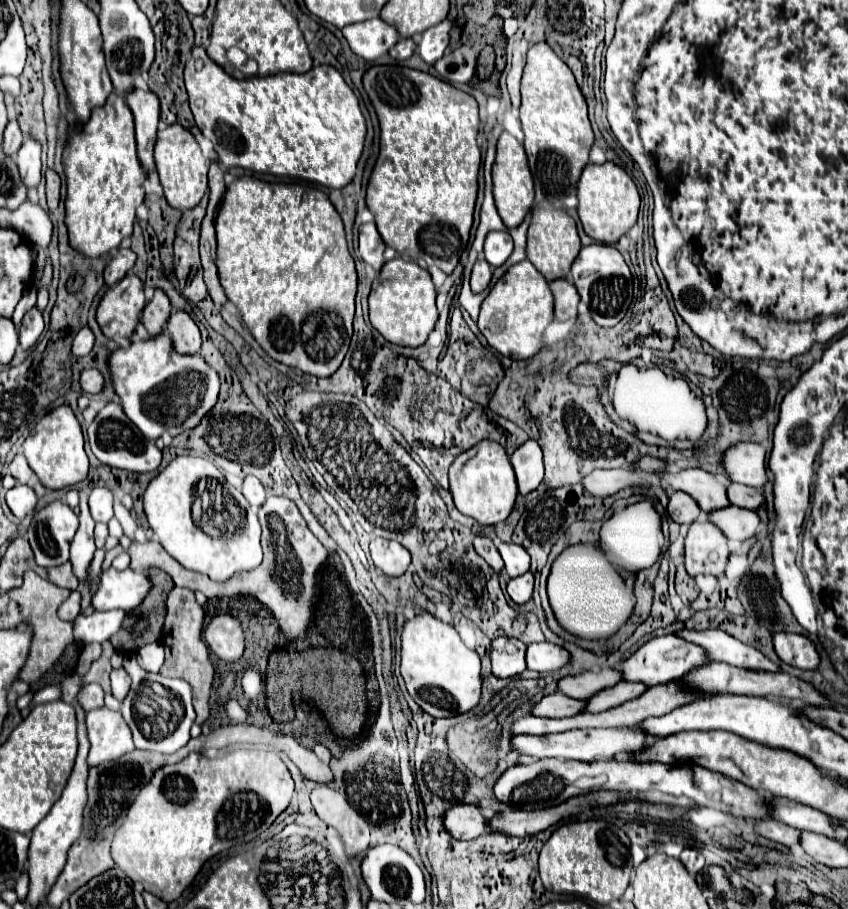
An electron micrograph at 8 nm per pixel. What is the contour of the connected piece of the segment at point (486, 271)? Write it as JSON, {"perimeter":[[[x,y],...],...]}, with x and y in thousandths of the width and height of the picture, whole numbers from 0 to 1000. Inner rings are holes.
{"perimeter":[[[565,284],[555,299],[555,319],[567,321],[577,312],[577,308],[579,308],[579,293],[572,284]]]}

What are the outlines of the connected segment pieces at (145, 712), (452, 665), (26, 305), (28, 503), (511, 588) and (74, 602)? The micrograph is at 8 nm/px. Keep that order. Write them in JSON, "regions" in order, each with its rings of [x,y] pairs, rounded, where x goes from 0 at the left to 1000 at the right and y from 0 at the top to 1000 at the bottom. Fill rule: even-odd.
{"regions":[[[[147,719],[145,735],[157,746],[150,768],[143,772],[143,785],[157,805],[159,823],[204,829],[223,816],[223,803],[230,794],[230,781],[225,777],[225,755],[211,746],[195,746],[190,741],[171,739],[162,733],[159,719]]],[[[496,673],[489,680],[480,682],[473,695],[473,744],[478,748],[480,761],[485,768],[508,788],[513,790],[529,790],[544,783],[555,781],[565,772],[567,763],[567,728],[560,715],[551,713],[539,693],[520,682],[515,682],[508,673]]],[[[37,315],[37,317],[32,317],[32,319],[27,321],[27,328],[22,330],[22,334],[20,334],[20,339],[18,339],[18,345],[15,345],[15,354],[18,354],[18,359],[20,359],[20,361],[25,359],[27,345],[41,337],[41,330],[44,330],[44,321],[41,321],[41,317]]],[[[20,532],[18,537],[11,539],[11,559],[22,572],[27,572],[34,563],[39,563],[41,554],[44,554],[44,546],[39,537]]],[[[621,629],[612,636],[603,636],[598,642],[598,651],[607,664],[624,662],[626,653],[629,653],[629,631]]],[[[88,649],[81,653],[81,658],[70,667],[70,680],[86,684],[86,680],[93,675],[93,667],[96,667],[96,653]]]]}

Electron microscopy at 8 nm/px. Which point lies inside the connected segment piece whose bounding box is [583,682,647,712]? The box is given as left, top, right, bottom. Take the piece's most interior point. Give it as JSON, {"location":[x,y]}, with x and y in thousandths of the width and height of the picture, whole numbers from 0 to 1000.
{"location":[736,760]}

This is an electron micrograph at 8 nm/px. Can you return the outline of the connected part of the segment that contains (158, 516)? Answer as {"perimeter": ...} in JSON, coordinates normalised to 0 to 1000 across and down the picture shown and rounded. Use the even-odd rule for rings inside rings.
{"perimeter":[[[209,502],[206,506],[202,506],[197,515],[176,530],[169,552],[173,572],[188,598],[213,623],[221,623],[221,627],[239,629],[251,640],[268,640],[268,636],[275,636],[282,629],[301,627],[301,623],[305,623],[305,618],[310,616],[308,579],[303,574],[303,563],[296,559],[289,546],[268,530],[261,517],[242,504]]]}

